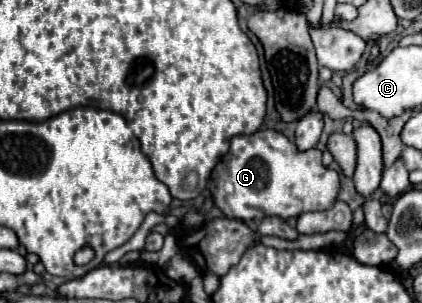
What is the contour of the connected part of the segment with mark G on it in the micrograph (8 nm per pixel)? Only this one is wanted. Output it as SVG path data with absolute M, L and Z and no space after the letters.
M258 130L254 134L236 136L230 140L230 148L232 150L228 150L228 154L222 156L208 180L208 190L212 192L216 206L222 210L226 218L262 220L264 216L276 216L288 220L310 210L328 210L338 198L338 172L322 164L322 152L318 148L300 152L296 150L294 142L290 142L282 132L276 130Z

